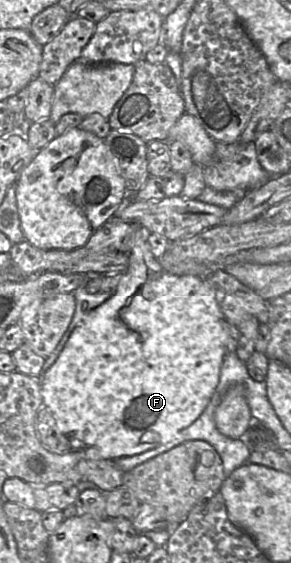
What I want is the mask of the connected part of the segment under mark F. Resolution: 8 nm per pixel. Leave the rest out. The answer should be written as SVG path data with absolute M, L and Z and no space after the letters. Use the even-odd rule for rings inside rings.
M139 228L129 253L128 268L125 273L121 274L116 292L87 314L75 327L57 360L40 378L42 407L46 407L51 412L60 432L69 440L71 446L74 449L96 448L104 458L111 460L134 456L156 448L169 442L180 430L191 425L205 410L217 387L225 356L225 332L223 329L225 317L207 279L192 275L177 276L166 272L151 253L148 242L149 235L150 232L146 228Z

